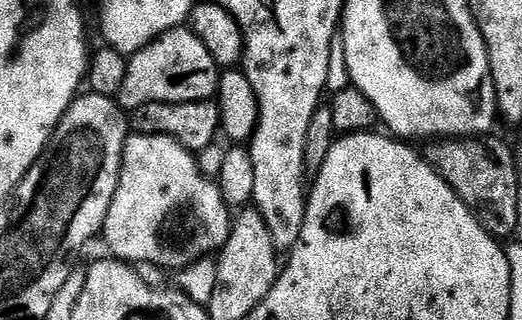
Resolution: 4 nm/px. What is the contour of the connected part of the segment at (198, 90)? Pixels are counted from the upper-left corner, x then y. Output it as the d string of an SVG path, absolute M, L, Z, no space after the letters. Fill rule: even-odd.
M191 27L171 29L150 42L145 49L131 54L126 79L123 87L120 88L118 100L121 109L125 111L133 111L132 109L140 111L145 105L159 101L207 101L219 94L221 76L222 68L215 61L210 48L206 47L206 43L198 37Z

